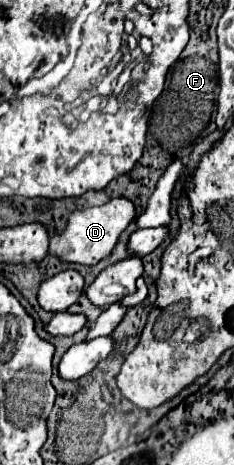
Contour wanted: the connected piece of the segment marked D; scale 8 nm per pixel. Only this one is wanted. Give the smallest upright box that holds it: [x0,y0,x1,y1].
[50,197,136,265]

